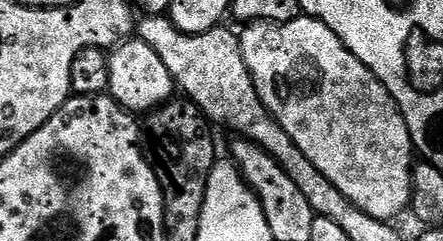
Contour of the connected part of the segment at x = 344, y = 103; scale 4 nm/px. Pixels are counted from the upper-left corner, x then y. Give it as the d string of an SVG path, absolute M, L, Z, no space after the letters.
M302 16L283 23L251 22L242 30L245 31L240 31L239 37L243 48L243 58L251 72L255 88L259 92L259 100L263 100L263 104L269 109L273 119L283 128L283 132L287 132L287 136L291 136L291 140L295 140L295 144L299 144L303 156L307 156L307 160L311 160L311 164L315 164L315 168L319 168L319 172L323 172L323 176L327 176L327 180L331 180L331 184L335 184L335 188L339 188L339 192L343 192L343 196L347 196L347 200L351 200L359 209L367 212L367 216L380 222L392 223L397 220L393 218L399 217L404 210L406 213L413 200L415 147L401 110L393 103L393 97L389 95L385 85L346 48L343 40L339 40L339 36L335 36L335 32L331 32L331 28L327 28L327 24L323 24L318 18Z

